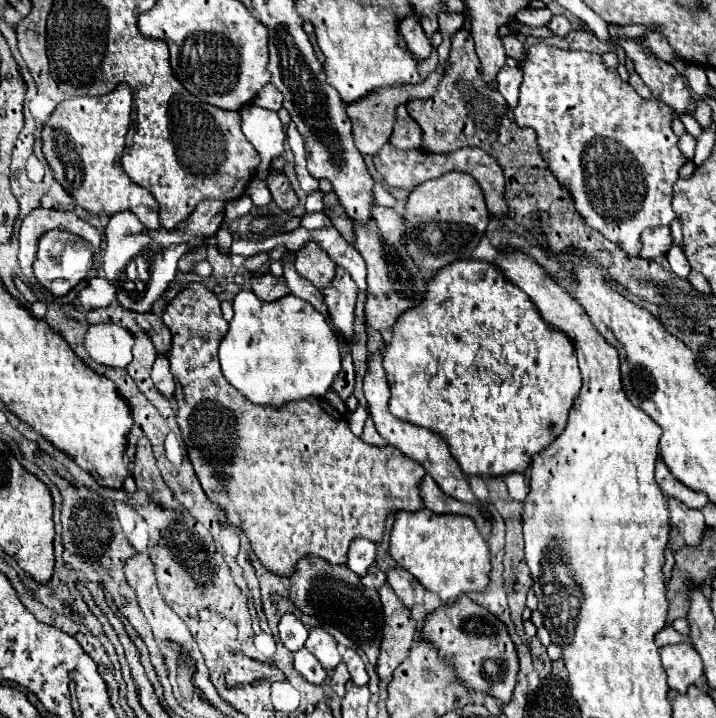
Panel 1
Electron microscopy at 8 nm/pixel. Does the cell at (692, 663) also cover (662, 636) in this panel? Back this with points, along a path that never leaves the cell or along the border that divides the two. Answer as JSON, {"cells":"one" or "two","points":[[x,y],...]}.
{"cells":"two","points":[[659,649],[663,648],[664,646],[667,646],[668,644],[679,644],[680,642],[692,643]]}

